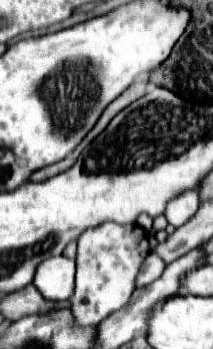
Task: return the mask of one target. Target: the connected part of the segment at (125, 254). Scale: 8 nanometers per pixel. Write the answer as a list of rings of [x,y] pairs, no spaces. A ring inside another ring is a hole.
[[[102,223],[98,227],[92,227],[84,231],[78,239],[78,257],[76,257],[76,291],[70,299],[70,309],[74,313],[74,321],[78,325],[98,325],[114,313],[116,309],[122,309],[128,301],[130,295],[136,289],[136,275],[144,263],[144,259],[150,253],[150,243],[148,235],[140,225],[118,225],[118,223]]]

